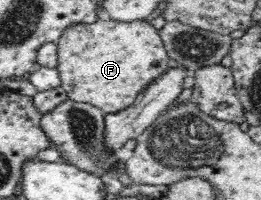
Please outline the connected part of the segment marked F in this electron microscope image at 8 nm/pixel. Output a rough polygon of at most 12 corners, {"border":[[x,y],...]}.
{"border":[[148,19],[71,24],[68,99],[129,107],[170,55]]}

